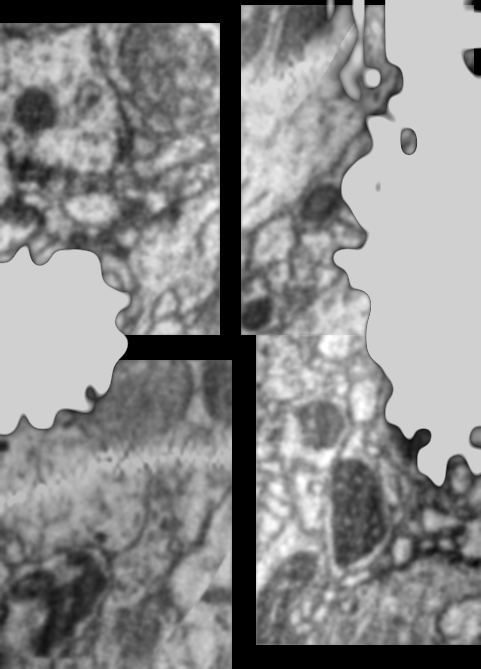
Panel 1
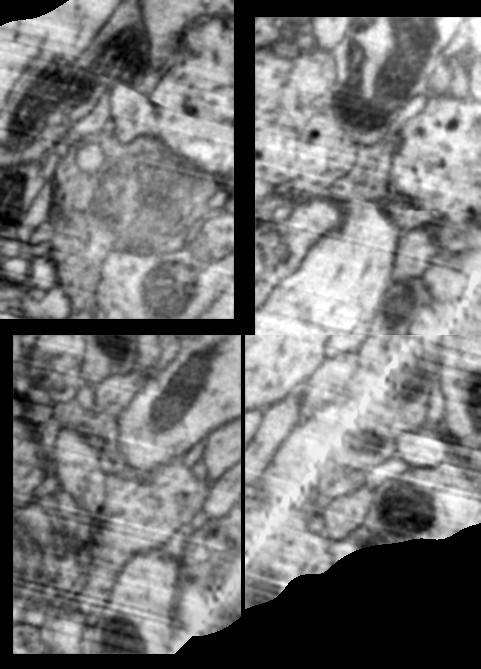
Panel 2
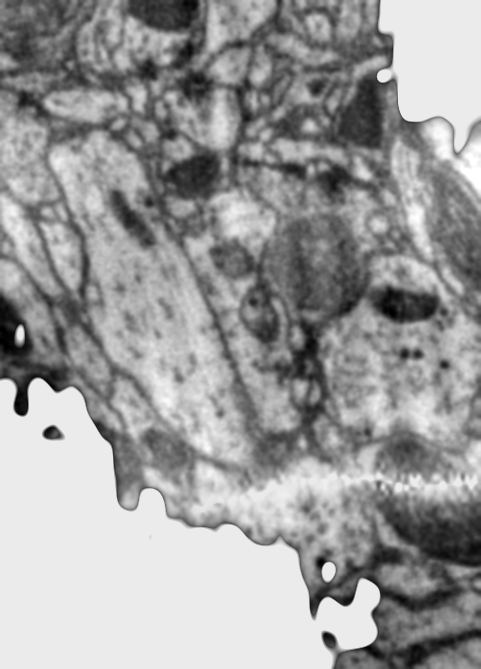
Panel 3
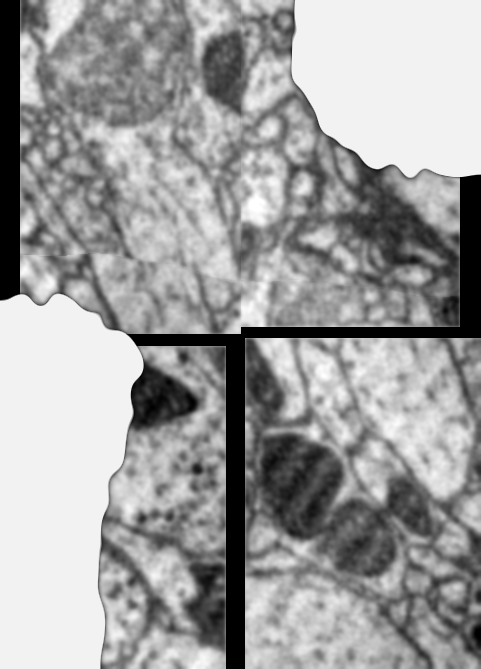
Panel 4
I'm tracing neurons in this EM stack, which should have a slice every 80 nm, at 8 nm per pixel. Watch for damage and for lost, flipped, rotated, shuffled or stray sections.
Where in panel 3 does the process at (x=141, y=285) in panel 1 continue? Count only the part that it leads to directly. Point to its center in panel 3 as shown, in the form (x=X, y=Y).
(x=20, y=134)

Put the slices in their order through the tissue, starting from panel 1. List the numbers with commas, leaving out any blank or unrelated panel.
1, 2, 3, 4

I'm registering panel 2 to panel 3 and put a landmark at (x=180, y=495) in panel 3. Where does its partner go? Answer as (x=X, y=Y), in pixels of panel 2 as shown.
(x=426, y=299)

